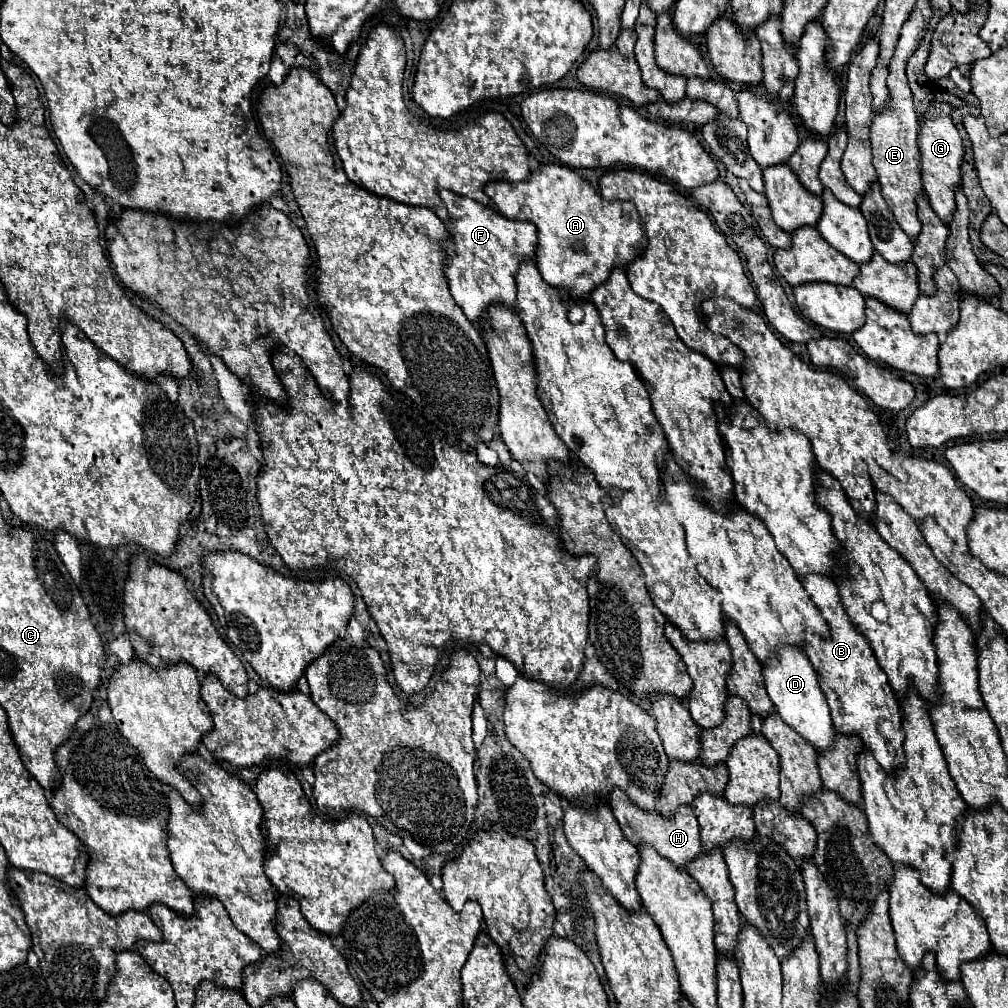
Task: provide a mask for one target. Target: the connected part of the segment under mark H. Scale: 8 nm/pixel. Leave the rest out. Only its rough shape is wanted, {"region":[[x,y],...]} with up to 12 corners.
{"region":[[614,788],[608,804],[624,836],[684,868],[700,854],[692,806],[668,818]]}

